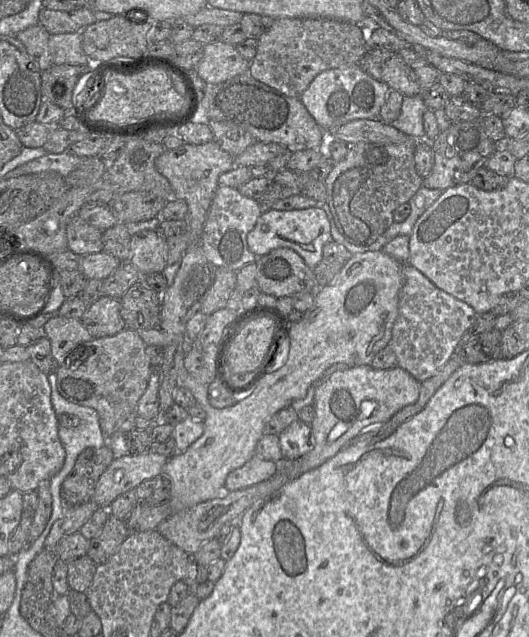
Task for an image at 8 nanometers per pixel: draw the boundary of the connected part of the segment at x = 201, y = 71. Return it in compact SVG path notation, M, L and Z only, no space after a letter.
M219 39L204 45L202 58L195 71L206 83L219 84L247 72L248 68L249 62L235 46Z

